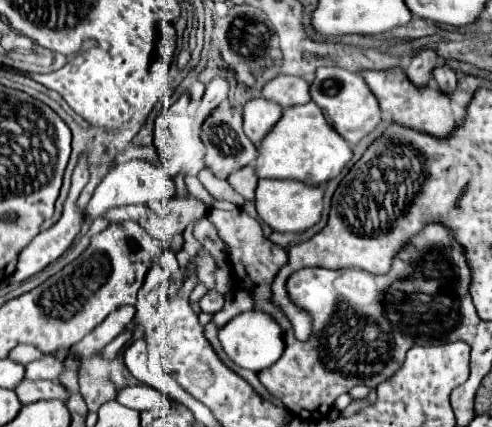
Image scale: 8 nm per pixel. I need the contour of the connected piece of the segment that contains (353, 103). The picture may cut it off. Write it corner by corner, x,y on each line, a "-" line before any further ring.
318,68
310,84
312,102
316,102
328,120
328,124
350,144
358,144
380,122
380,108
376,96
368,90
360,74
352,74
342,68

